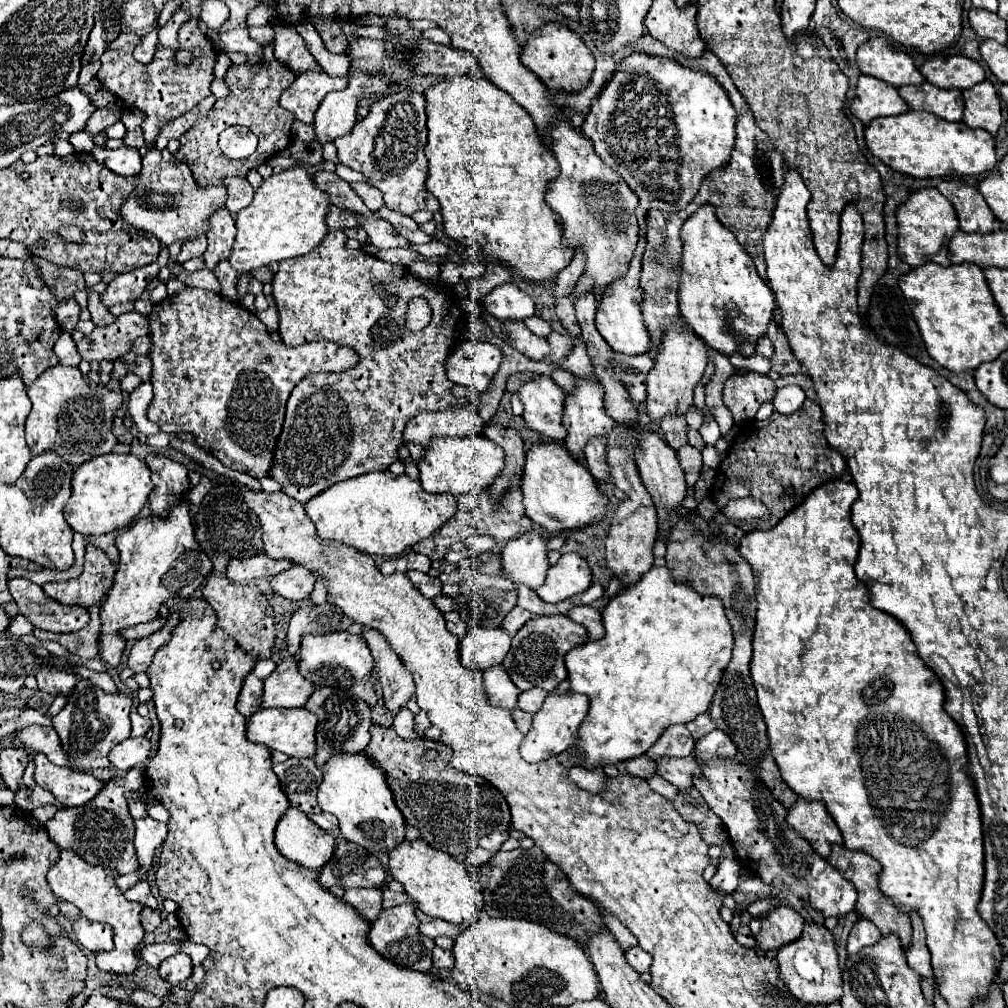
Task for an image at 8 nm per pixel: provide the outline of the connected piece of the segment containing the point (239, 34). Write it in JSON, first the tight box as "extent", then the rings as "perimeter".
{"extent":[219,29,263,55],"perimeter":[[[233,29],[229,33],[219,33],[223,41],[223,51],[241,51],[245,55],[255,55],[255,51],[263,49],[259,41],[255,41],[247,29]]]}

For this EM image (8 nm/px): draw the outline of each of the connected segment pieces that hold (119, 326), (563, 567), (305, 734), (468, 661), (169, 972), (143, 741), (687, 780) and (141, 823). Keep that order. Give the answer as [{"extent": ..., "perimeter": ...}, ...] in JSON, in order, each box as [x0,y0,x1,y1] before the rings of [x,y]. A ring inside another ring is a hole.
[{"extent":[77,313,149,361],"perimeter":[[[125,313],[107,327],[97,327],[91,335],[83,337],[77,345],[85,361],[103,361],[119,359],[127,355],[133,347],[133,341],[149,333],[149,319],[141,313]]]},{"extent":[537,553,591,603],"perimeter":[[[565,553],[555,565],[549,567],[545,583],[537,595],[547,603],[559,603],[567,597],[579,595],[591,585],[591,569],[579,553]]]},{"extent":[247,709,317,757],"perimeter":[[[259,709],[247,721],[247,739],[253,743],[263,743],[271,751],[281,751],[289,757],[313,757],[315,753],[315,727],[317,715],[307,709]]]},{"extent":[459,627,511,671],"perimeter":[[[473,627],[459,643],[461,663],[469,669],[483,671],[493,665],[501,665],[503,657],[511,647],[511,637],[501,627],[483,629]]]},{"extent":[159,953,193,983],"perimeter":[[[177,953],[159,965],[159,975],[169,983],[181,983],[191,977],[193,961],[187,953]]]},{"extent":[109,737,151,771],"perimeter":[[[129,737],[109,751],[109,759],[115,769],[129,771],[131,767],[145,763],[149,751],[151,751],[151,741],[147,737]]]},{"extent":[657,755,701,789],"perimeter":[[[693,755],[689,757],[661,757],[661,761],[657,763],[657,775],[661,775],[663,779],[667,779],[669,783],[673,783],[677,789],[687,789],[691,787],[691,777],[699,775],[701,769],[695,761]]]},{"extent":[135,817,167,867],"perimeter":[[[151,817],[137,819],[135,821],[135,847],[141,861],[141,867],[149,867],[155,855],[155,849],[161,847],[161,843],[167,837],[167,825],[161,821],[155,821]]]}]

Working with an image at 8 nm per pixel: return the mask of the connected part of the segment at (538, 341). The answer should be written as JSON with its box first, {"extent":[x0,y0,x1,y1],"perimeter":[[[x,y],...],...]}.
{"extent":[505,321,551,361],"perimeter":[[[517,321],[517,323],[505,323],[509,335],[511,335],[511,343],[517,351],[521,351],[523,355],[527,355],[531,361],[543,361],[549,351],[551,351],[551,345],[547,339],[543,337],[537,337],[533,335],[523,321]]]}

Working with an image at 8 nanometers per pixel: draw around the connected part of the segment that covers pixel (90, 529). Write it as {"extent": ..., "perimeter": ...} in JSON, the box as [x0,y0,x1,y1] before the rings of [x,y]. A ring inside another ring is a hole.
{"extent":[65,453,151,537],"perimeter":[[[109,453],[105,457],[97,457],[75,469],[73,493],[65,505],[65,521],[75,533],[81,533],[85,537],[123,529],[141,513],[151,489],[151,471],[145,461],[137,459],[135,455]]]}

